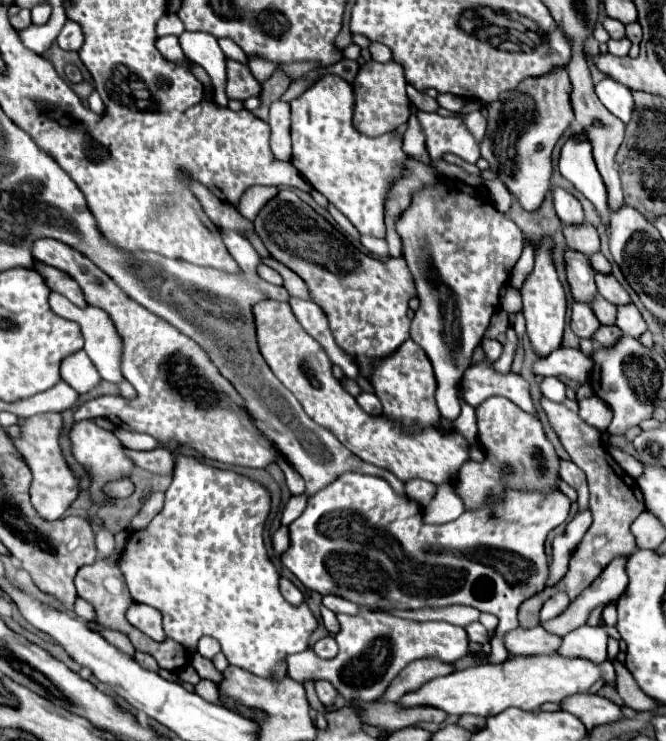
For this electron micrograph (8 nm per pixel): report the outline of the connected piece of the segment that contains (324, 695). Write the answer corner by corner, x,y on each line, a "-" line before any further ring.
316,681
316,695
318,699
324,703
324,705
332,705
334,697
336,697
336,689
332,687
332,683
326,683
326,681

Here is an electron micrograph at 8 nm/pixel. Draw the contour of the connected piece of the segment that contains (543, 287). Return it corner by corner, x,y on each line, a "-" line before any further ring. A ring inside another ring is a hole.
544,239
536,247
536,267
528,275
524,287
522,287
522,311
526,317
526,333
530,339
530,347
538,357
548,357
554,349
560,347
562,343
562,333
564,333
564,319
566,319
566,297
564,297
564,287
558,281
556,269
550,259
550,239

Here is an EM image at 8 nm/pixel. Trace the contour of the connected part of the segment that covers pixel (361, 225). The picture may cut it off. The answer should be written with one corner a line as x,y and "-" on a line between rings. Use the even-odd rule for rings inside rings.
326,75
290,105
292,165
316,191
334,203
362,235
384,239
384,199
392,181
400,175
400,163
406,159
402,137
386,133
374,139
358,133
352,125
352,85
338,75

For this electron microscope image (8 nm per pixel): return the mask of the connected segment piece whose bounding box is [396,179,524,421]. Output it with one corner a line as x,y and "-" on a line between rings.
444,179
438,183
438,187
426,187
426,191
418,191
418,195
414,195
414,203
410,203
410,207
400,215
396,231
402,239
402,257
414,275
414,287
420,301
420,307
412,319
410,337
426,351
432,361
438,381
436,403
440,415
454,421
460,415
458,387
462,375
472,365
472,353
480,345
490,325
490,317
500,309
500,289
508,281
510,269
521,256
524,236
518,225
496,211
486,195
478,195
474,187
454,179

